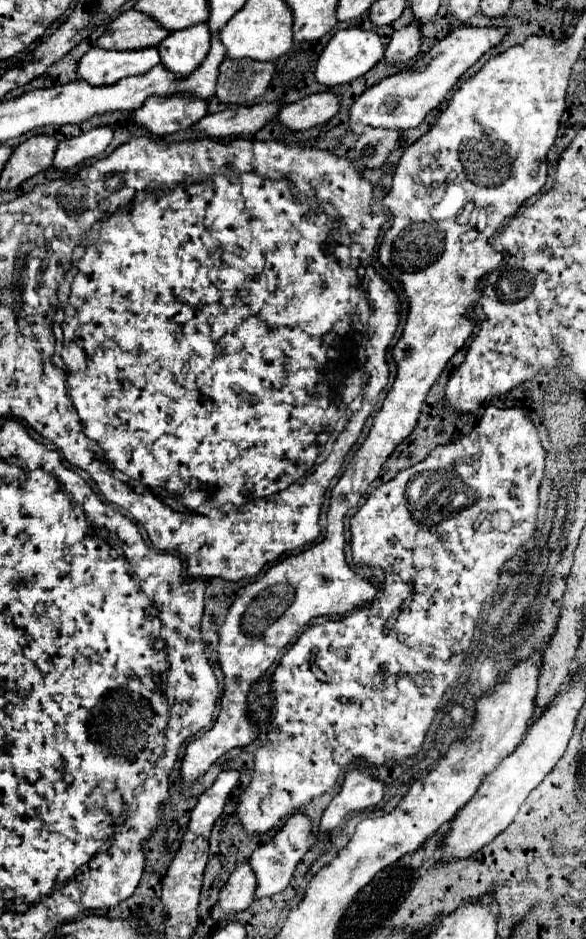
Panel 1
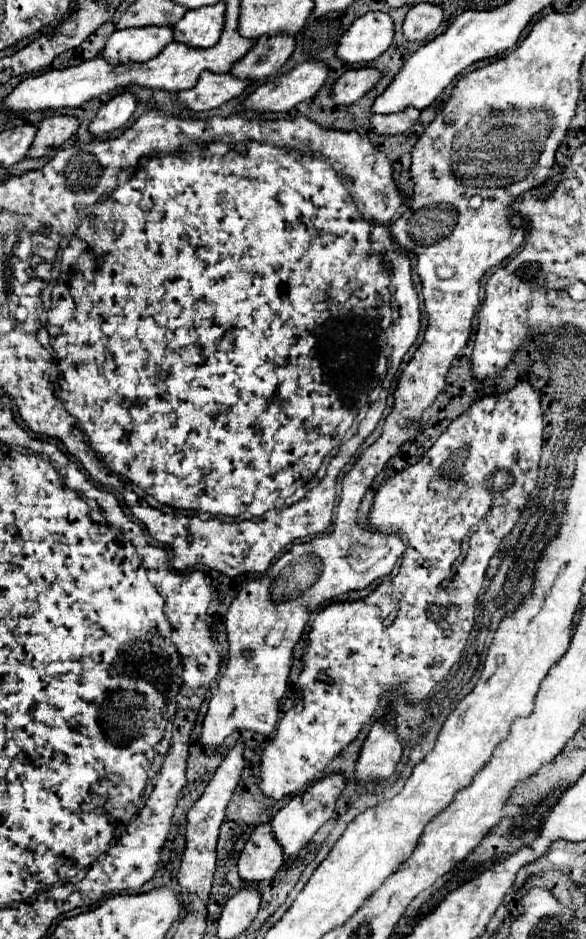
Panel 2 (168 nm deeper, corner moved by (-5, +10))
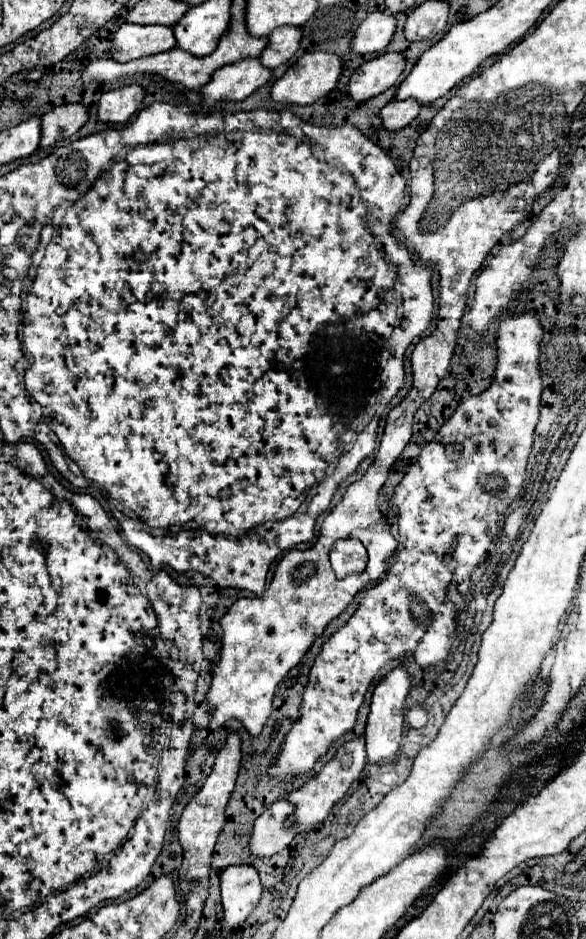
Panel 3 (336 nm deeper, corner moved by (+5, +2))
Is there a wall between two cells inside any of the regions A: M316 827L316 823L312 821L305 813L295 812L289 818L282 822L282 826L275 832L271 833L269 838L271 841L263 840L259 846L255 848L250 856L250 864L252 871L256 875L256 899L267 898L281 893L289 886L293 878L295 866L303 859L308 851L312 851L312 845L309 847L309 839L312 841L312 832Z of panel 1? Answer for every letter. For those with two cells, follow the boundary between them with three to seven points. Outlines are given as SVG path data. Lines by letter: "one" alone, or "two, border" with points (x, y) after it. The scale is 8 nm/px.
A: one

